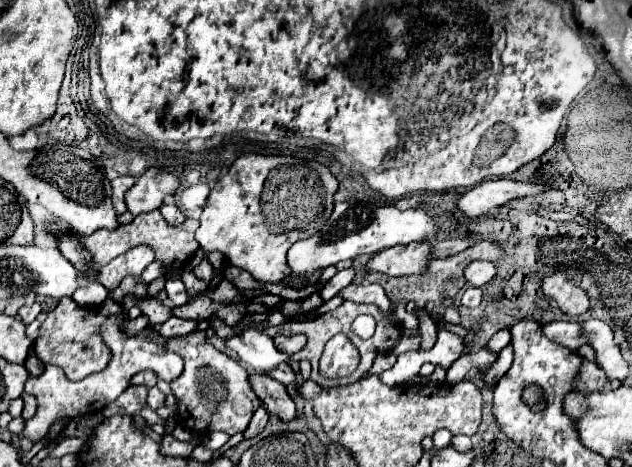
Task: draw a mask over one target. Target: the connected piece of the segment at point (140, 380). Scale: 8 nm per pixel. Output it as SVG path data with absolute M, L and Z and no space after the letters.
M138 372L132 378L132 384L142 384L142 386L148 386L148 388L156 386L156 382L158 382L158 376L154 372Z

